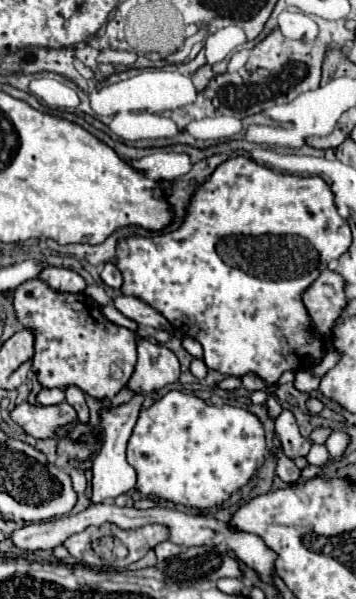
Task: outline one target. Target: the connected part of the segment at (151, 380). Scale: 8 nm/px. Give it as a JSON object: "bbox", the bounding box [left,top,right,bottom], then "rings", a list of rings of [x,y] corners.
{"bbox":[127,340,179,394],"rings":[[[139,340],[137,350],[137,366],[127,384],[133,392],[147,394],[179,380],[179,360],[167,346]]]}

